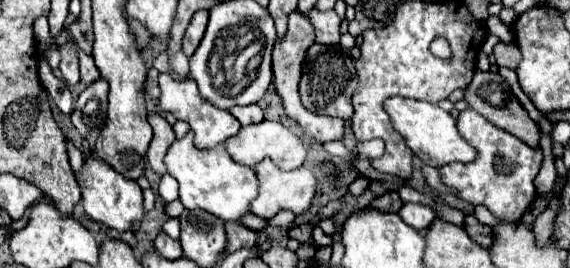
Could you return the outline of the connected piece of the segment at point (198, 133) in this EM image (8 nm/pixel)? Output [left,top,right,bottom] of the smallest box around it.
[160,74,240,148]

